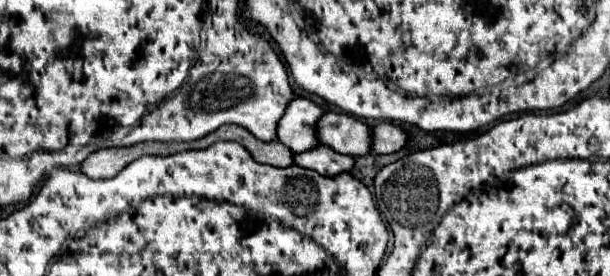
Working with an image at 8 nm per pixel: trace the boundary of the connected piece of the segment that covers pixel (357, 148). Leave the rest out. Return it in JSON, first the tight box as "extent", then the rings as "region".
{"extent":[316,111,372,157],"region":[[[326,111],[316,125],[322,145],[352,157],[370,155],[370,129],[372,127],[368,123],[334,111]]]}

